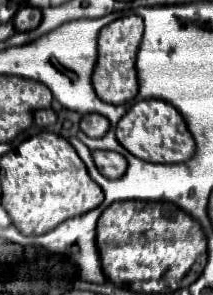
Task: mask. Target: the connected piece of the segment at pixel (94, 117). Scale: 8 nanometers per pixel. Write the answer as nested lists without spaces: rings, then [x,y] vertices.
[[[87,113],[87,115],[83,115],[83,119],[81,119],[81,129],[83,129],[83,133],[89,135],[89,137],[105,135],[107,129],[109,129],[109,125],[111,125],[111,123],[109,123],[103,115],[99,115],[99,113]]]

